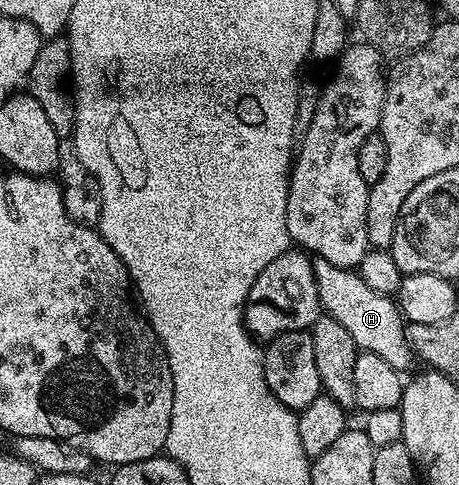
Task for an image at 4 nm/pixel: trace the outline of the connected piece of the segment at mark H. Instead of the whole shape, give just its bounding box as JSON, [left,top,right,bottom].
[313,258,416,373]

